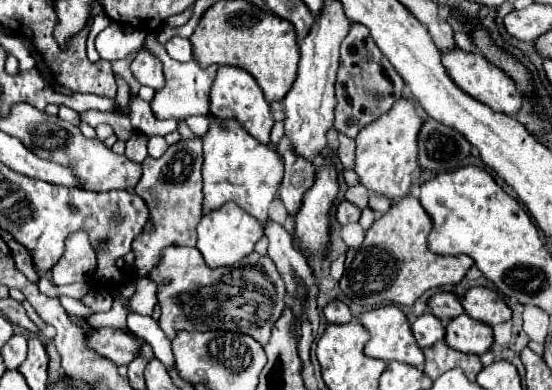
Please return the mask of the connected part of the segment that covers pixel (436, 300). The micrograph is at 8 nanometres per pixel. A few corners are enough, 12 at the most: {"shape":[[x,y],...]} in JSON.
{"shape":[[446,291],[434,293],[428,305],[440,321],[464,313],[460,299]]}

